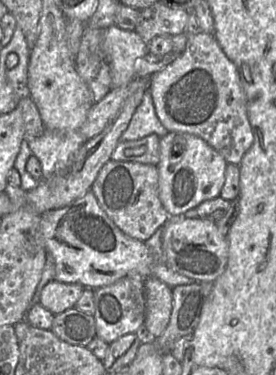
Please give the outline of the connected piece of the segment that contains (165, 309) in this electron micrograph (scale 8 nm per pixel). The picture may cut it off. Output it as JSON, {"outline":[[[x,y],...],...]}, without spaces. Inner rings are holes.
{"outline":[[[150,276],[144,281],[146,297],[145,326],[156,338],[167,327],[172,311],[172,288]]]}

